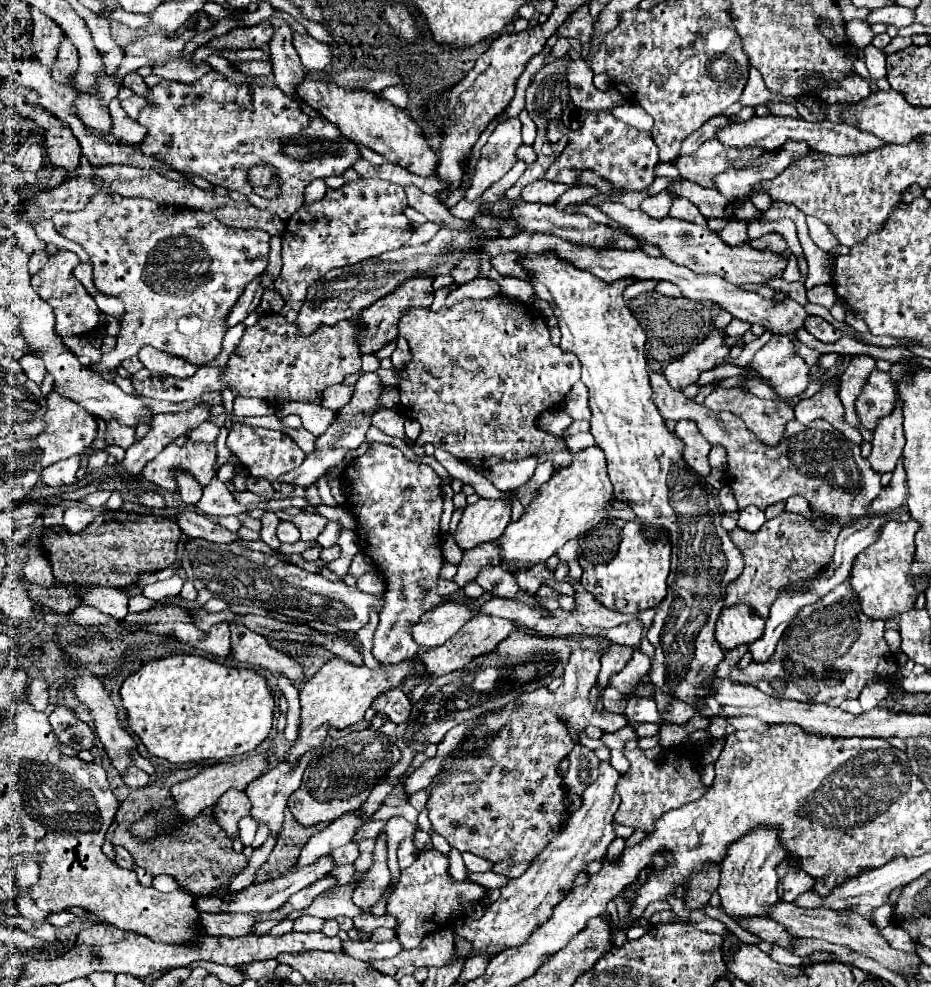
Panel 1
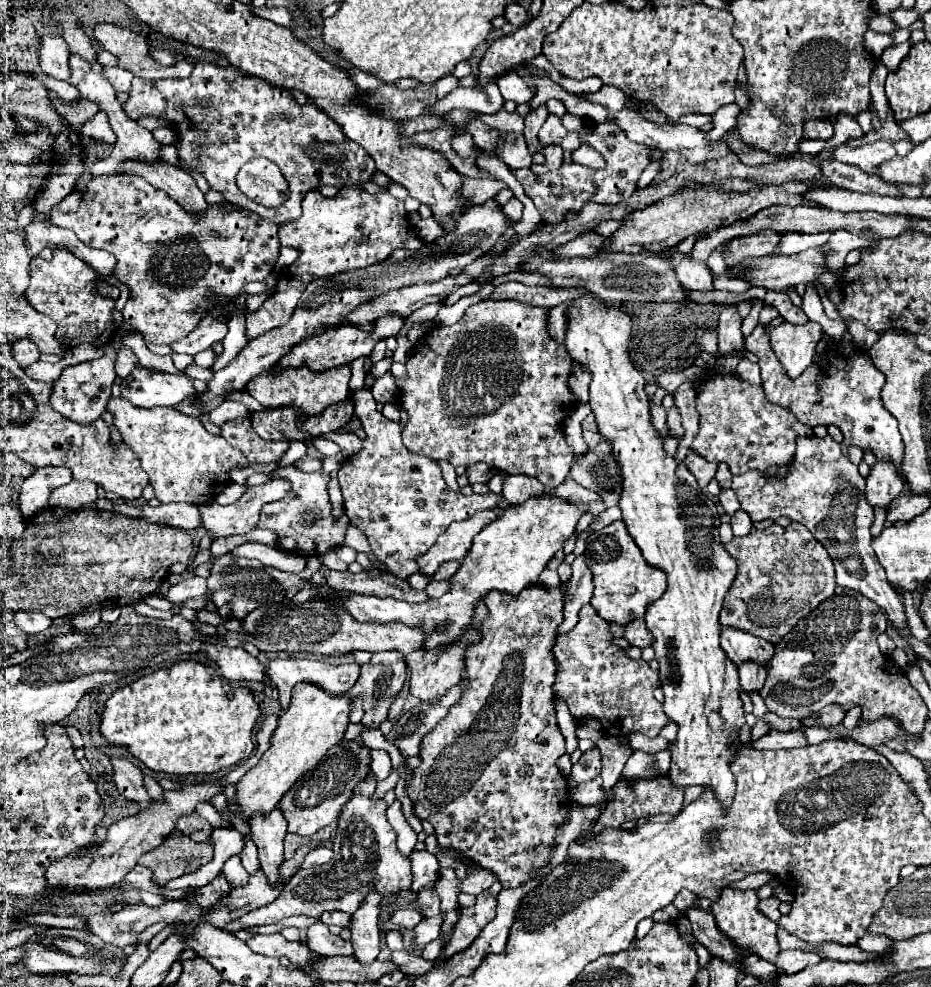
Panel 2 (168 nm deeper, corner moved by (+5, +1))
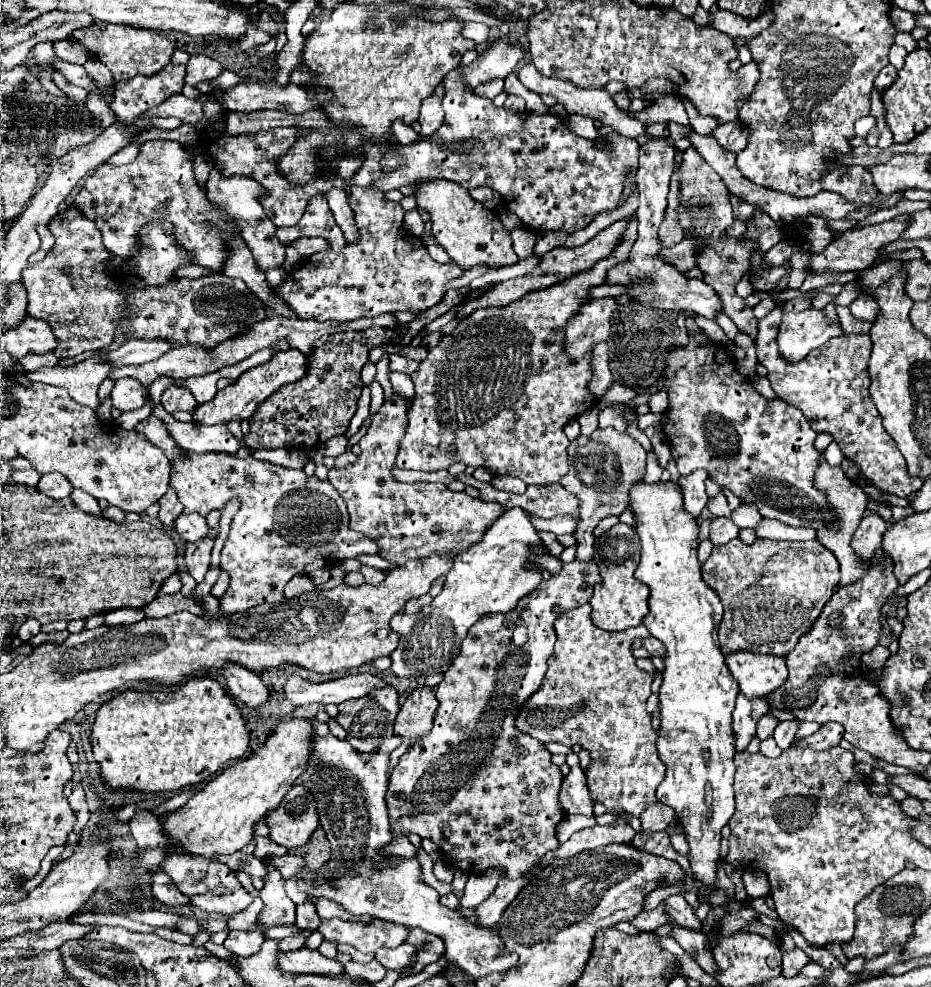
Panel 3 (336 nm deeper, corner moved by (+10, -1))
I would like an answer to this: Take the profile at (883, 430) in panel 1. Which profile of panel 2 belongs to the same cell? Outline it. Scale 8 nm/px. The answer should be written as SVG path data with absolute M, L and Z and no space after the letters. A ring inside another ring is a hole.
M877 461L867 477L867 487L865 487L867 503L871 507L881 507L887 513L891 501L899 497L899 493L903 491L903 485L905 485L903 479L899 477L897 471L893 471L891 463Z

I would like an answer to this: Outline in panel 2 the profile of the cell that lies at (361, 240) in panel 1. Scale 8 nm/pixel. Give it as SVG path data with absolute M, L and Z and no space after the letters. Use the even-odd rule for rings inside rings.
M347 186L342 187L333 198L317 195L321 193L309 191L309 195L305 195L301 219L279 227L281 243L299 247L301 255L293 265L289 265L285 277L281 279L283 289L277 289L271 299L267 299L257 311L247 317L245 325L249 337L259 337L275 327L283 327L291 319L301 293L313 279L381 263L389 259L395 249L423 247L423 241L419 239L415 227L409 225L409 219L405 217L407 211L403 207L403 201L391 197L389 193L369 195L363 189Z

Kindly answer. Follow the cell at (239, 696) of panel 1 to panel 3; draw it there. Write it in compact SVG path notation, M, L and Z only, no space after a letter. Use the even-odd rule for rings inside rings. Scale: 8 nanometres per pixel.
M192 677L168 693L138 689L118 693L98 709L90 735L102 779L112 789L134 787L138 791L176 791L188 785L200 785L208 777L214 777L228 761L240 759L248 751L248 741L250 737L240 707L212 677Z

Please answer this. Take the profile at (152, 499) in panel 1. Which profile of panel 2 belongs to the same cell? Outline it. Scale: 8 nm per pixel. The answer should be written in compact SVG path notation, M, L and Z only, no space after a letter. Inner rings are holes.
M171 503L171 505L159 505L155 509L143 507L139 519L177 529L197 529L201 525L199 507L191 503Z

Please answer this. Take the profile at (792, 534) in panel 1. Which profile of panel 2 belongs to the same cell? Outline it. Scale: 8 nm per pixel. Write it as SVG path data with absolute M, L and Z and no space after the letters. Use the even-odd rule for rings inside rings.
M791 523L787 531L771 525L765 531L751 529L749 535L733 537L731 543L723 545L737 561L737 575L719 619L723 627L735 627L777 645L793 631L799 619L807 617L821 601L833 595L837 587L833 561L819 541L805 535L807 531L799 523Z

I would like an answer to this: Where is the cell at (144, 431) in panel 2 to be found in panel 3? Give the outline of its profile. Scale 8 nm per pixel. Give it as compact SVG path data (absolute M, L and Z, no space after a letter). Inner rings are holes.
M156 415L140 421L134 431L144 433L172 461L168 485L176 491L184 513L198 511L208 515L212 509L222 509L230 497L240 497L238 523L230 525L220 561L220 567L230 575L230 587L220 597L220 611L224 615L240 613L262 603L284 601L282 589L296 573L332 567L342 559L362 553L378 553L370 537L348 527L346 505L328 481L254 457L238 459L232 453L188 453L172 439L164 421Z

